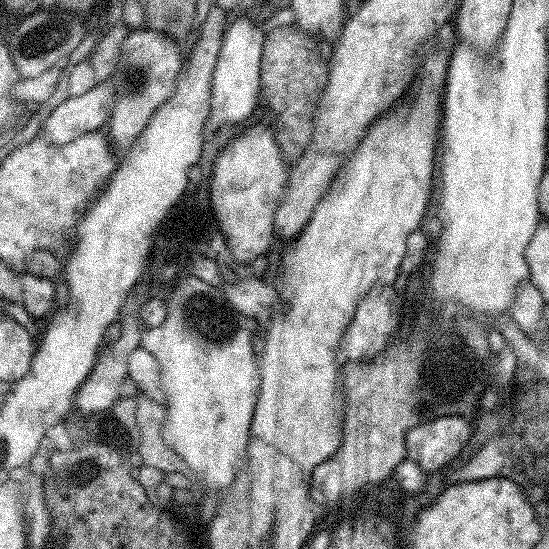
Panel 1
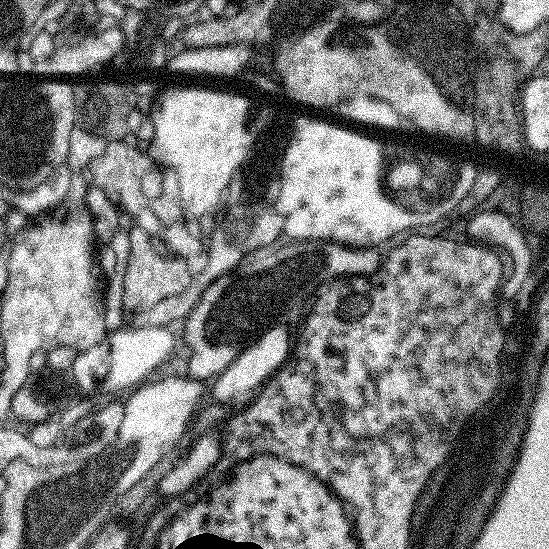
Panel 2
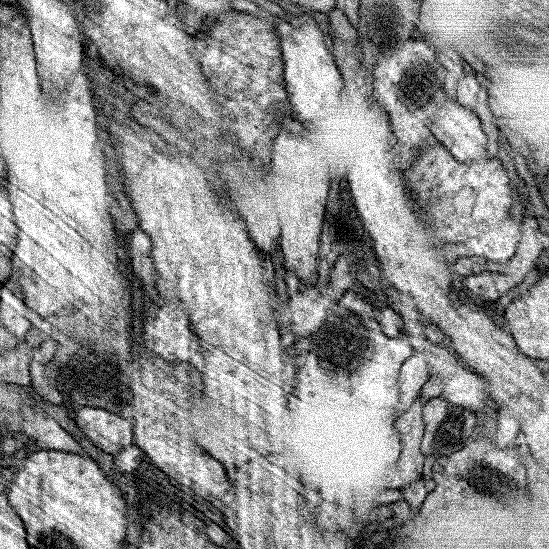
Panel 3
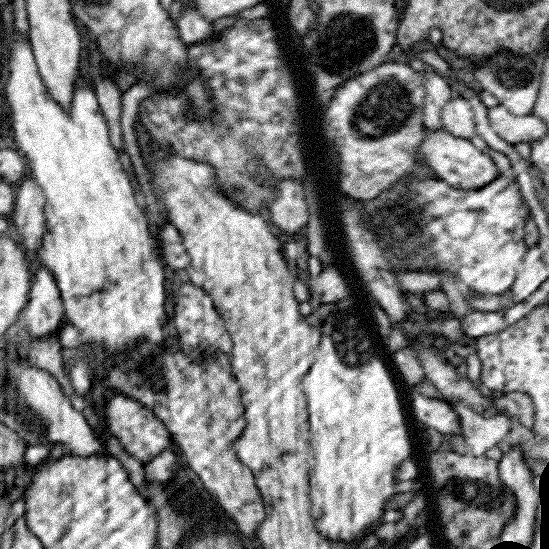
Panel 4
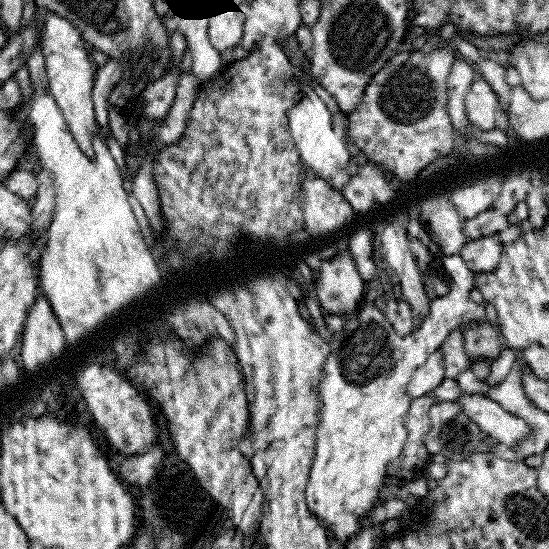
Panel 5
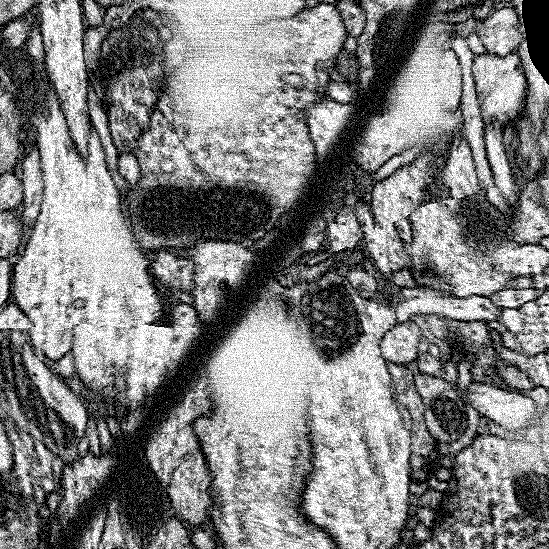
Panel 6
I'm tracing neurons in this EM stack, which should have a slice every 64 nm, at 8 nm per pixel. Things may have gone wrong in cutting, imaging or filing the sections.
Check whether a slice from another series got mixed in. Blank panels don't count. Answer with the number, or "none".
2

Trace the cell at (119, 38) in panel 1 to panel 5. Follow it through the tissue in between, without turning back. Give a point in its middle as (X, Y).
(461, 77)

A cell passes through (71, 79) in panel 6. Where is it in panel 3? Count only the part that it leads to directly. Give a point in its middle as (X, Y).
(60, 55)

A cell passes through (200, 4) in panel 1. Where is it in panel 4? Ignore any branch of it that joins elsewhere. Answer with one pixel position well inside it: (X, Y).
(300, 15)

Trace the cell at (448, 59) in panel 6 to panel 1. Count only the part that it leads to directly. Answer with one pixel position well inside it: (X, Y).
(83, 77)

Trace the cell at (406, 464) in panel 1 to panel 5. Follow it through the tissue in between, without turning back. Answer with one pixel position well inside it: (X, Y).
(135, 471)

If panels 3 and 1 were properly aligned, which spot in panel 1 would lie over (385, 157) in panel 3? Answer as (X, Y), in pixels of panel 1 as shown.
(144, 156)

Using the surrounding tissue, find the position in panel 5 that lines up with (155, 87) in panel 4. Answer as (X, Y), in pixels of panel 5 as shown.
(172, 134)

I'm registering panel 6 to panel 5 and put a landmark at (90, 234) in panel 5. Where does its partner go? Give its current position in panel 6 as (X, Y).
(70, 235)

